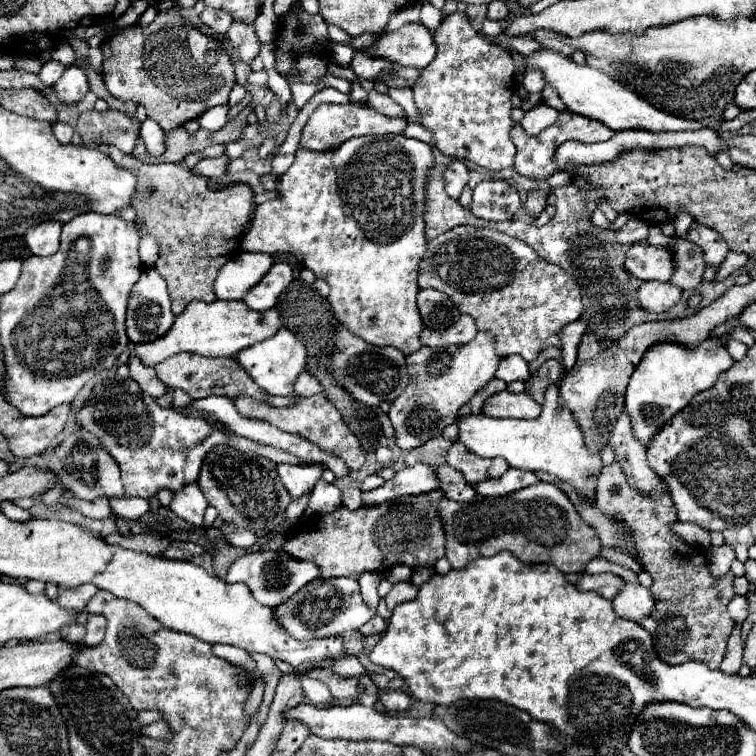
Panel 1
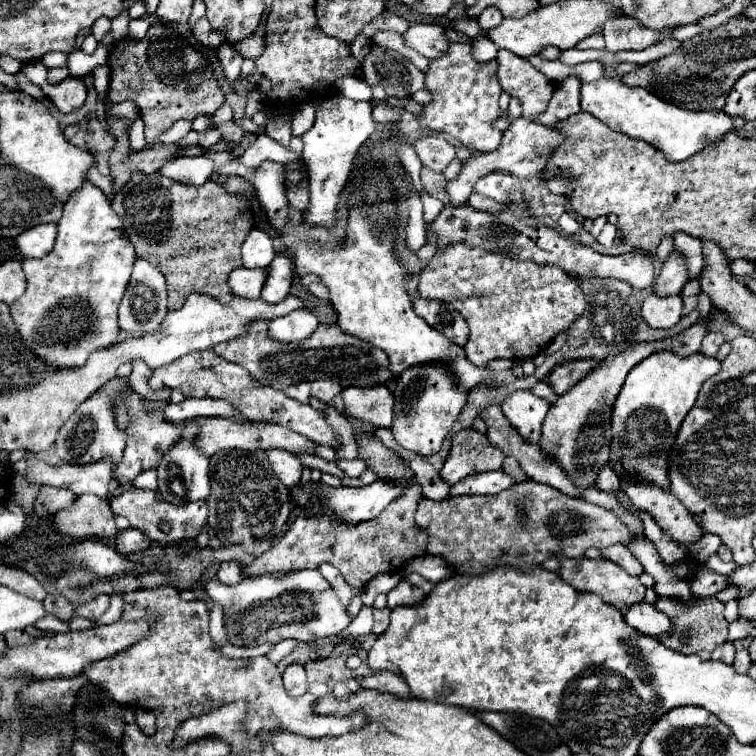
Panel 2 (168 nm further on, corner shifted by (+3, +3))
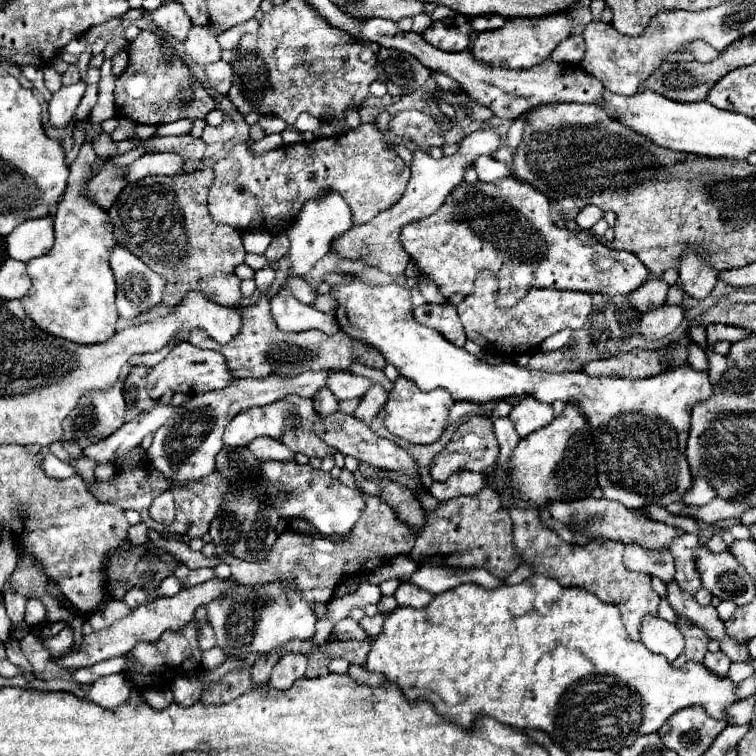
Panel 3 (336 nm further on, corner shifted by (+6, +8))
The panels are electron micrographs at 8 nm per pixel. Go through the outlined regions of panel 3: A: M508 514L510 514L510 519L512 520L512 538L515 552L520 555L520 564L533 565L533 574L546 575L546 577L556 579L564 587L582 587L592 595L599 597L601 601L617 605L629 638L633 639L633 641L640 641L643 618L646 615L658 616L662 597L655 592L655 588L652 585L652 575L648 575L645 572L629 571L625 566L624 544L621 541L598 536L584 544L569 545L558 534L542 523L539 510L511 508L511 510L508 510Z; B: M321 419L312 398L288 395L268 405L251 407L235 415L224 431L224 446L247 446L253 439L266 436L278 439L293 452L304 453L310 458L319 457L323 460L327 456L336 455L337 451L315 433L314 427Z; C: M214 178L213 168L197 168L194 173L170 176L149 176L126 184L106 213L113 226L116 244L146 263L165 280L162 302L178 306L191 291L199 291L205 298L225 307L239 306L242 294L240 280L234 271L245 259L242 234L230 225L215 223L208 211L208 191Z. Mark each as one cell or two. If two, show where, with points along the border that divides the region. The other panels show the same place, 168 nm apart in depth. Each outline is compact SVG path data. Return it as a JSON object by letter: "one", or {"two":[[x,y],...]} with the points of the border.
{"A":"one","B":"one","C":"one"}

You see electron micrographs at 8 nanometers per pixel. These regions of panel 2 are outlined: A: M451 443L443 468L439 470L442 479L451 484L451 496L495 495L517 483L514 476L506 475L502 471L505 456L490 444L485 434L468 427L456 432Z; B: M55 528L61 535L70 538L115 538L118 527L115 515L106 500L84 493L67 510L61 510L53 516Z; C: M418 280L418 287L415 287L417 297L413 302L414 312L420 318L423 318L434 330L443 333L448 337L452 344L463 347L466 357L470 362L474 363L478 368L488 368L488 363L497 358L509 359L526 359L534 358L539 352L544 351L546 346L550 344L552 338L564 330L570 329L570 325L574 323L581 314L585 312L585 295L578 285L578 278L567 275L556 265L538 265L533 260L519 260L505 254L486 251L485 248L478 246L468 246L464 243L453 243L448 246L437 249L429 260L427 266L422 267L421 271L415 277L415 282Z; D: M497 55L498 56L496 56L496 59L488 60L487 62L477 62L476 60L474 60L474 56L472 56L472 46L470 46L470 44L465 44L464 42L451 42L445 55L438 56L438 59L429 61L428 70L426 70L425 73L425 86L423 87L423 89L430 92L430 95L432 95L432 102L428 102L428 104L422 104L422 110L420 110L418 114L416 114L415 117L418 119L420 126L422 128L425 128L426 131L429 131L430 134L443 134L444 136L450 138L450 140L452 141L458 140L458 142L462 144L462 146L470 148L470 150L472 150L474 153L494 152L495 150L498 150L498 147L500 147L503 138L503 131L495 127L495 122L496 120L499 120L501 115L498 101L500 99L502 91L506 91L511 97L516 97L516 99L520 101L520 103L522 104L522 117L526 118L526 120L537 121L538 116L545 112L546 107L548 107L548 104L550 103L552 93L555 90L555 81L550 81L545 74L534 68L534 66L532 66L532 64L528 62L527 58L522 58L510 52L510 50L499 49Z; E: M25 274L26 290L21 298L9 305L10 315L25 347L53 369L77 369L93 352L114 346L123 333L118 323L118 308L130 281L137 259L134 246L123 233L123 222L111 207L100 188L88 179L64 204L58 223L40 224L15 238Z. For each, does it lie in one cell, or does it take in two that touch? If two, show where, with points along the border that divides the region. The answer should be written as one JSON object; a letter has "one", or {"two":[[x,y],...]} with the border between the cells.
{"A":{"two":[[501,469],[476,472],[451,485]]},"B":"one","C":{"two":[[417,296],[443,300],[460,314],[469,329],[468,337],[462,346]]},"D":{"two":[[494,59],[498,64],[496,71],[497,79],[503,90]]},"E":{"two":[[57,223],[56,237],[52,248],[41,257],[23,257]]}}

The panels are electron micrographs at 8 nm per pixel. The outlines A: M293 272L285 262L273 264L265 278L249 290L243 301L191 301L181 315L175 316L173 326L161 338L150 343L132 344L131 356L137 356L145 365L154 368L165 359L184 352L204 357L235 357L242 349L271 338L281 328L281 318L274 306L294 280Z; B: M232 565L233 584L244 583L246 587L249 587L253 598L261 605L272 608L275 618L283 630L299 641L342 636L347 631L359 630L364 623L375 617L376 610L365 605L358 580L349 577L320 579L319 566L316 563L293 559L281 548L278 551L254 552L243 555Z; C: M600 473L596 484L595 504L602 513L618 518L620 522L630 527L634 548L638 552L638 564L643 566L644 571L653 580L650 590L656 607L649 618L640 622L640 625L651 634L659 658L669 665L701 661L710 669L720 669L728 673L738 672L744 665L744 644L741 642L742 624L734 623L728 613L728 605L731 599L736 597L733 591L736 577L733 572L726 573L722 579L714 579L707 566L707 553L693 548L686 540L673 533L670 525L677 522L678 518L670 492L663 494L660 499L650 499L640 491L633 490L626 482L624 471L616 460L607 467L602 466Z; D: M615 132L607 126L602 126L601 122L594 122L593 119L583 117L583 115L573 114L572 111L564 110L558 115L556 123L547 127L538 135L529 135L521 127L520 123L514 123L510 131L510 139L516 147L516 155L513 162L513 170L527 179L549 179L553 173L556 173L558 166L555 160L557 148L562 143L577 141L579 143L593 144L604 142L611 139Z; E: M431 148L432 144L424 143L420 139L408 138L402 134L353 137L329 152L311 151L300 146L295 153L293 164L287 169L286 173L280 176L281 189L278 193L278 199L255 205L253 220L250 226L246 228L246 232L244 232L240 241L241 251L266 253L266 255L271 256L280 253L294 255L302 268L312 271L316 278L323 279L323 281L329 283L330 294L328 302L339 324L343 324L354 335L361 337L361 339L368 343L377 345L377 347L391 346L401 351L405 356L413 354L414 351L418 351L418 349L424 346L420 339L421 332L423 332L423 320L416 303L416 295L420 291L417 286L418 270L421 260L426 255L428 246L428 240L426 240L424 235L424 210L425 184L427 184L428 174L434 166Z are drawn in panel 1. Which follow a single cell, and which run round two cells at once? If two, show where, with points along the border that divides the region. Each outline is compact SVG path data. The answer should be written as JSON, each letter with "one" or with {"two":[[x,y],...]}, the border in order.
{"A":{"two":[[242,301],[254,310],[261,311],[273,308]]},"B":{"two":[[318,578],[307,582],[295,594],[290,595],[271,607]]},"C":{"two":[[736,624],[728,636],[725,652],[719,665],[720,668]]},"D":"one","E":"one"}

